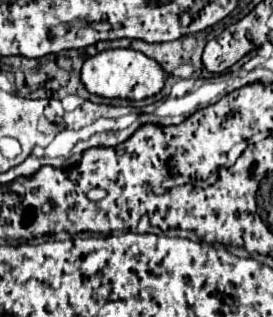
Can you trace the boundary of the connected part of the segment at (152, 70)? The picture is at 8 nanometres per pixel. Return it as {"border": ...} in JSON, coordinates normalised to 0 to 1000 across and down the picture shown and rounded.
{"border":[[[436,151],[436,158],[385,158],[363,164],[341,183],[319,183],[304,215],[304,265],[333,297],[385,303],[385,309],[473,309],[473,315],[524,315],[546,303],[568,303],[604,259],[604,227],[597,215],[538,183],[524,164],[473,158],[473,151]]]}

